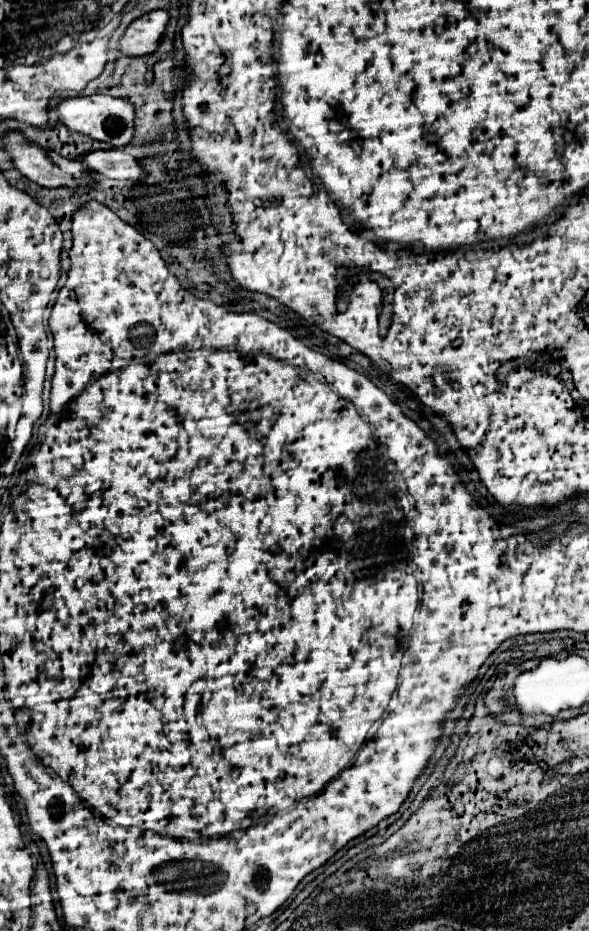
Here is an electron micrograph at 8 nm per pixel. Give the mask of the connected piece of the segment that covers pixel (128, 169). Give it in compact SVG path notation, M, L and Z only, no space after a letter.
M93 150L81 156L81 162L97 174L117 180L141 180L145 172L139 168L137 160L121 150Z

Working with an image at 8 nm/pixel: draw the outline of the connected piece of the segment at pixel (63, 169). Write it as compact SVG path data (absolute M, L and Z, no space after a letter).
M9 130L3 134L3 144L5 144L5 152L9 154L9 158L13 160L13 166L31 182L45 186L45 188L59 188L59 186L81 186L81 184L89 184L91 178L87 174L87 170L81 166L81 162L77 160L69 160L59 156L53 150L45 150L33 142L29 142L25 138L23 132L19 130Z

